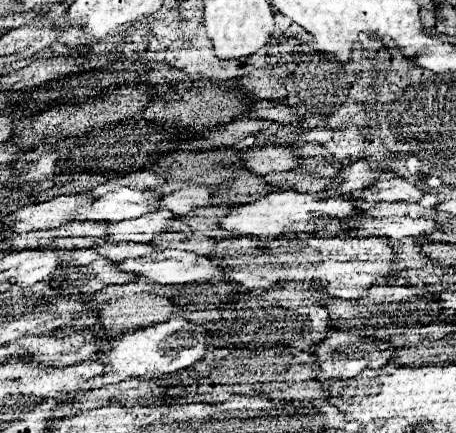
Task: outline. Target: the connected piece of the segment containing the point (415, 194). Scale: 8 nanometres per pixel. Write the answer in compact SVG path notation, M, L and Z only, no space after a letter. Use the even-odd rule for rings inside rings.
M392 175L392 177L380 177L370 187L356 191L350 195L356 207L360 207L364 201L420 201L422 191L414 185L410 185L406 179Z

